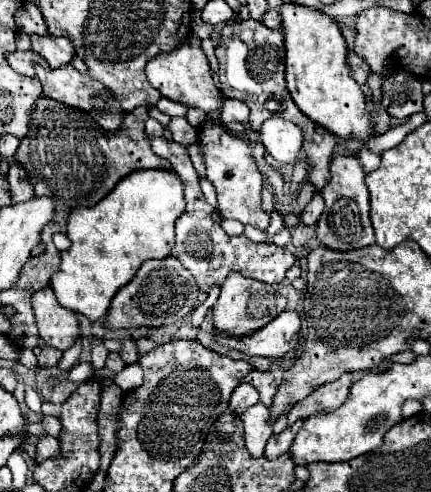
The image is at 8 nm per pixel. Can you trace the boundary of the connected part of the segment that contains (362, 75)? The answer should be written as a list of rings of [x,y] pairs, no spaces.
[[[348,52],[348,68],[350,68],[350,72],[352,72],[352,78],[360,84],[360,86],[364,86],[366,84],[366,78],[368,78],[368,74],[370,74],[370,66],[360,58],[360,56],[356,56],[354,52]]]

